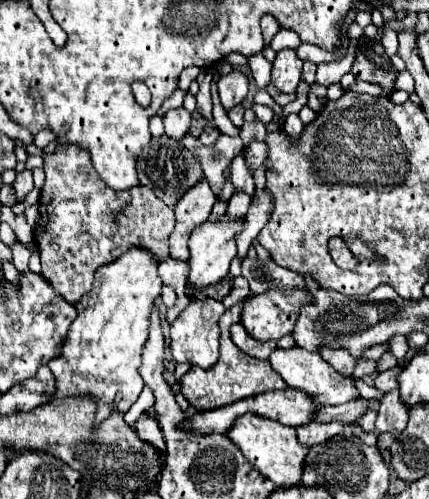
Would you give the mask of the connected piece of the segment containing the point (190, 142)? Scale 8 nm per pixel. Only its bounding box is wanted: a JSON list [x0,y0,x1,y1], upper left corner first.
[182,132,242,196]

